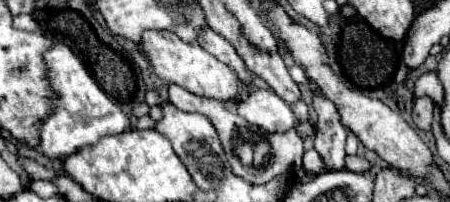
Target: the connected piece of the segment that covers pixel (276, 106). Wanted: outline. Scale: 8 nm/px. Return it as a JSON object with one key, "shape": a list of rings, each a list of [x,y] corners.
{"shape":[[[251,87],[245,99],[235,99],[231,101],[231,105],[237,115],[241,115],[251,125],[257,125],[261,131],[267,133],[283,133],[287,129],[297,127],[299,135],[305,139],[307,135],[313,135],[317,131],[315,125],[311,125],[309,121],[295,123],[291,107],[271,89]]]}

